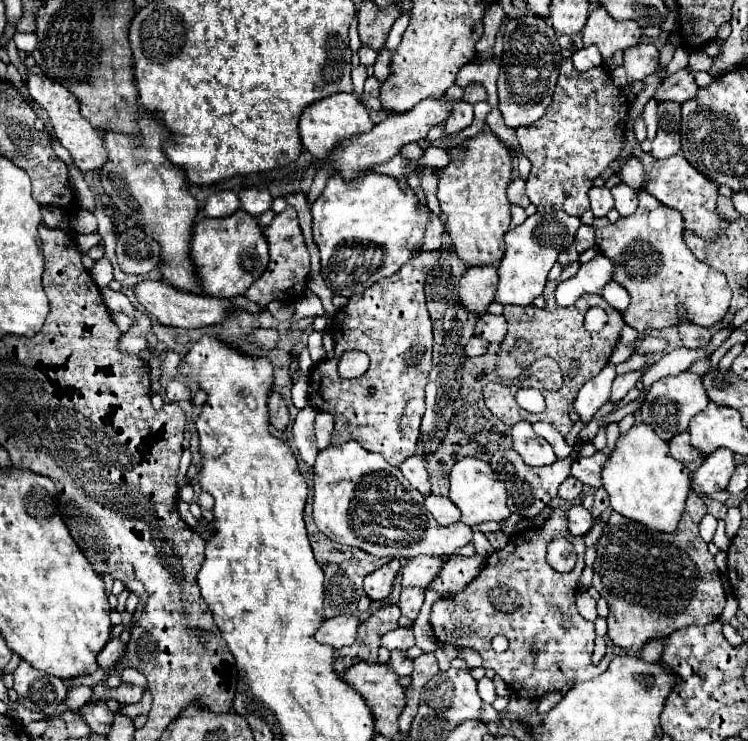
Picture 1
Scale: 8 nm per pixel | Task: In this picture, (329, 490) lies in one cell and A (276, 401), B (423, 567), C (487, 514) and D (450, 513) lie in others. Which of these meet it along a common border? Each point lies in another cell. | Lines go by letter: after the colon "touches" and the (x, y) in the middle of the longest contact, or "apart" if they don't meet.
A: apart
B: touches (427, 554)
C: touches (465, 524)
D: touches (434, 517)

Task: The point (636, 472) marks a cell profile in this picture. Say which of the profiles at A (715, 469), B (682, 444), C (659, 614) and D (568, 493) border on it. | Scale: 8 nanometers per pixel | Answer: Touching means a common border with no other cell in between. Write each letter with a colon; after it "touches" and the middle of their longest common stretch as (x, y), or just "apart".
A: touches (690, 482)
B: touches (671, 456)
C: touches (649, 526)
D: apart

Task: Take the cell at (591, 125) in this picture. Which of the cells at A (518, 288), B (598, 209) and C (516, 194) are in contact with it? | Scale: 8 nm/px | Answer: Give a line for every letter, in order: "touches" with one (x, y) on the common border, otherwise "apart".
A: touches (560, 210)
B: touches (588, 196)
C: touches (526, 193)

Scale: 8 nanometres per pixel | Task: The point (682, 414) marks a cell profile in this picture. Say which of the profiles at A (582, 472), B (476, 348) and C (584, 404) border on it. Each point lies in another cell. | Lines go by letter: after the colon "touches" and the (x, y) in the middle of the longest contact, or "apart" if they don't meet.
A: apart
B: apart
C: apart

